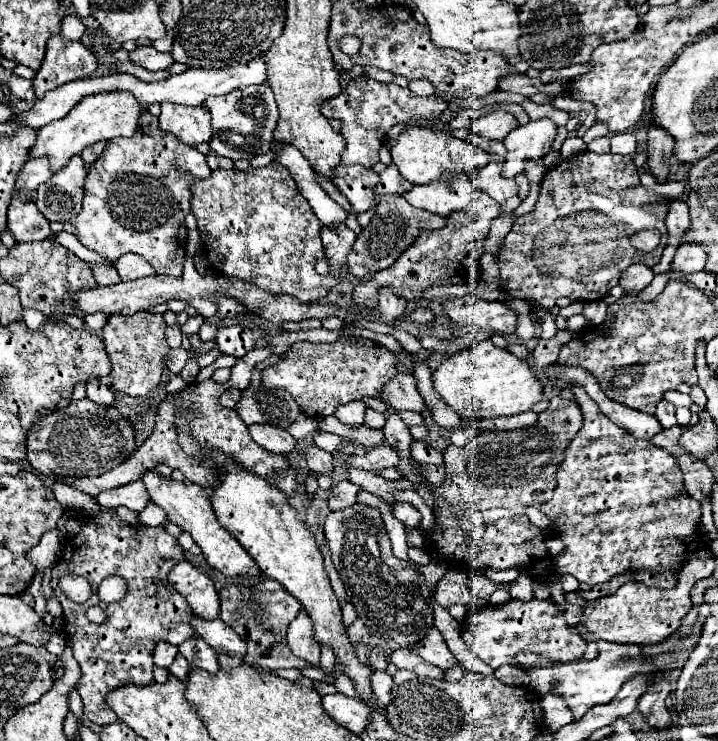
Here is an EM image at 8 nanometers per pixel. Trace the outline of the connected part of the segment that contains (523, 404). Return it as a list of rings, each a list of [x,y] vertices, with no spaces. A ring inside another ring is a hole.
[[[490,339],[482,341],[474,347],[468,347],[456,355],[448,355],[446,361],[432,373],[434,389],[436,393],[460,415],[468,419],[490,419],[490,417],[502,417],[502,415],[518,415],[524,411],[530,411],[534,403],[544,399],[544,385],[540,377],[534,373],[532,365],[528,361],[518,359],[508,349],[496,347]]]

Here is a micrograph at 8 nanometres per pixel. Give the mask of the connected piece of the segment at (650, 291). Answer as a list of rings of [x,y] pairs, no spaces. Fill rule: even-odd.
[[[672,268],[669,272],[670,273],[656,274],[650,285],[639,292],[638,295],[642,301],[653,301],[656,296],[658,296],[663,291],[669,280],[683,280],[683,273],[674,271]]]

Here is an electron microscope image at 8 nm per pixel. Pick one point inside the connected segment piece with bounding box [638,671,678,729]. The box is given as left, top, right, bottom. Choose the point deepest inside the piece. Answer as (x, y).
(651, 705)

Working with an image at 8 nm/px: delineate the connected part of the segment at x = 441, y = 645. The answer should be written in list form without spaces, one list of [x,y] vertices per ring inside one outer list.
[[[436,627],[430,629],[430,633],[416,645],[414,649],[422,659],[426,659],[428,663],[436,665],[438,669],[450,669],[454,665],[458,665],[458,659],[450,653],[444,637],[440,635],[440,631]]]

